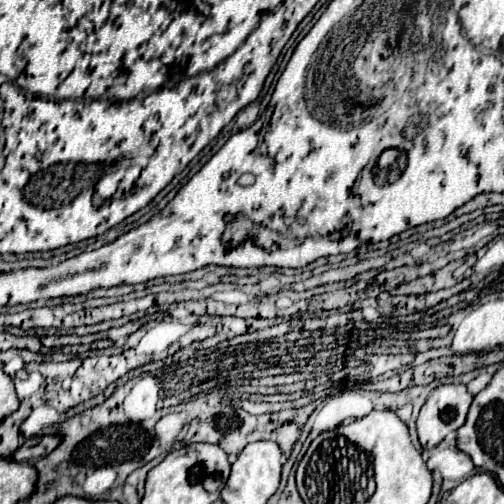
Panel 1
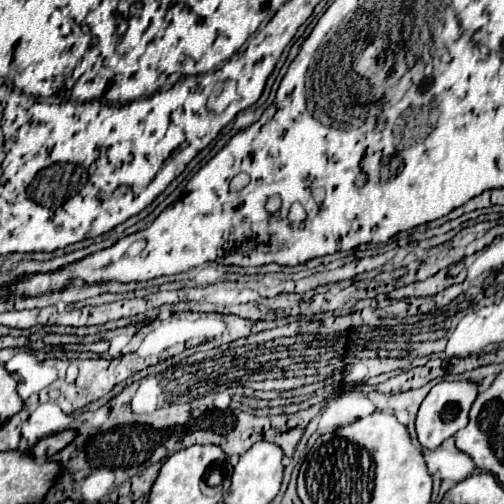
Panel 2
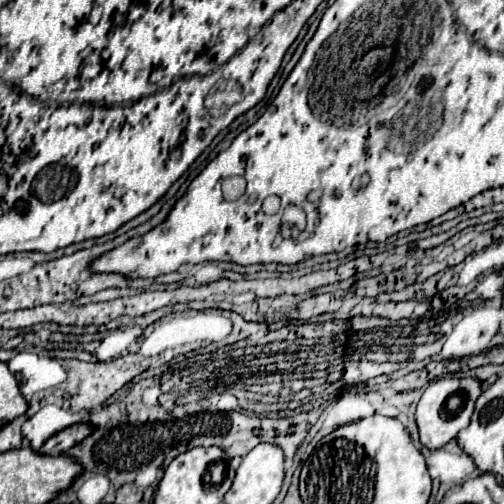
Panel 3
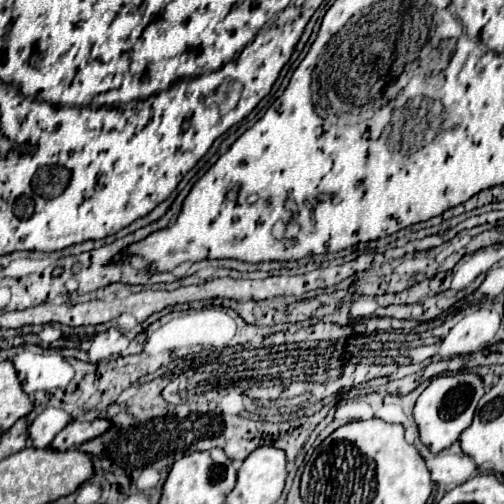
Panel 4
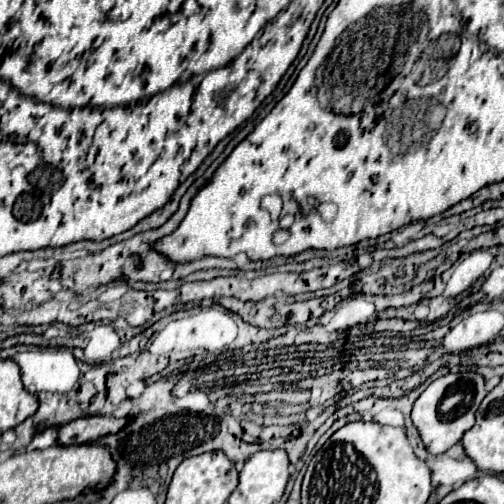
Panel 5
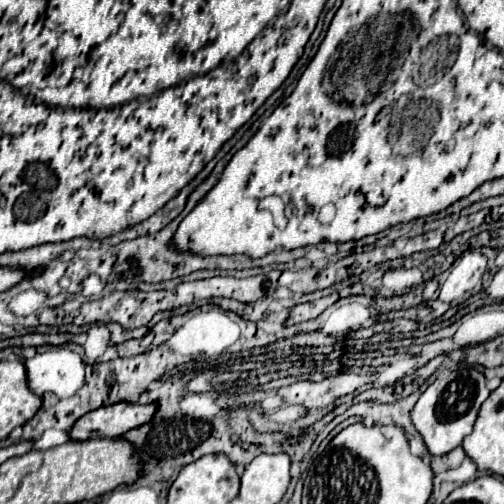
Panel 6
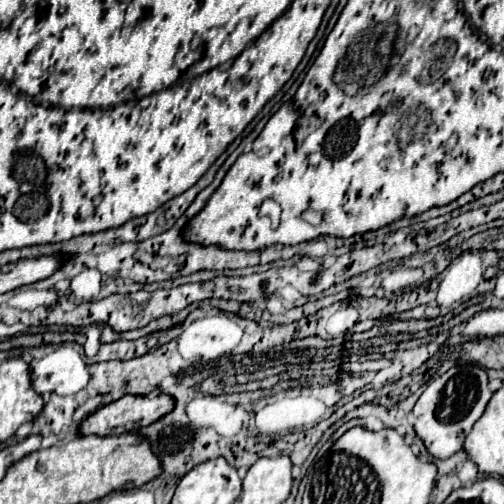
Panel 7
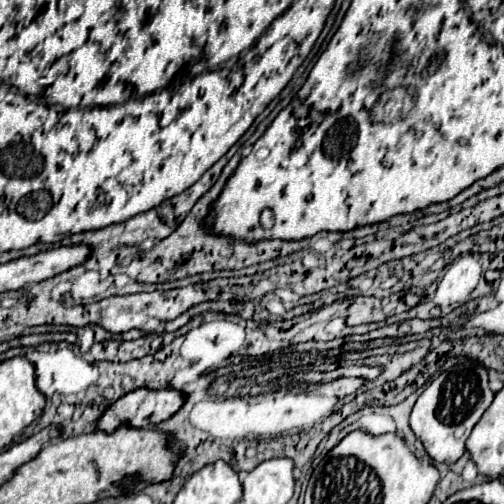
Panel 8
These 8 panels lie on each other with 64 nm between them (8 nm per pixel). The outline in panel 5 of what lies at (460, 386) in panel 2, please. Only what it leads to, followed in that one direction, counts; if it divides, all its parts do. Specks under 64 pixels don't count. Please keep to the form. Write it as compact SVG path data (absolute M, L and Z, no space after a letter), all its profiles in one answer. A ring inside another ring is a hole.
M476 372L440 376L420 394L412 408L412 422L430 454L442 454L462 440L462 436L474 426L474 414L486 394L484 378Z

